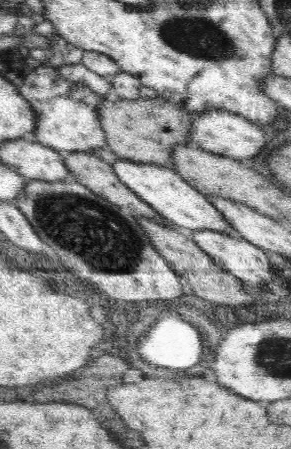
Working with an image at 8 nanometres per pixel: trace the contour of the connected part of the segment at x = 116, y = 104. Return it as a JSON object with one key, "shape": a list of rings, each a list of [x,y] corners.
{"shape":[[[161,96],[150,100],[105,100],[98,105],[100,126],[106,136],[105,149],[115,153],[120,160],[156,166],[170,165],[172,149],[176,145],[191,144],[188,133],[192,130],[194,117],[196,113],[168,103]]]}

